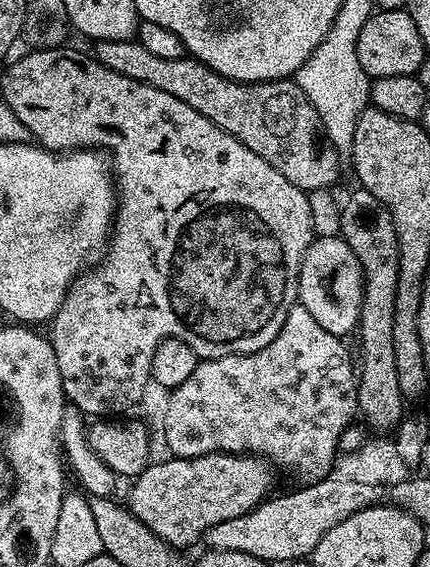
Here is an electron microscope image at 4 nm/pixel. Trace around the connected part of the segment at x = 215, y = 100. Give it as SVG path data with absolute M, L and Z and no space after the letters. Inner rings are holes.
M135 39L98 41L94 47L93 58L101 65L113 69L113 73L121 73L121 77L133 77L133 81L153 85L161 89L161 93L169 93L172 97L177 97L177 101L185 101L185 105L197 109L201 117L209 117L213 125L225 129L225 133L237 137L237 141L253 149L257 157L269 161L269 165L273 165L273 169L277 169L277 173L281 173L285 181L293 181L293 185L297 185L302 191L331 189L338 181L340 152L336 151L335 146L327 139L317 109L313 109L309 97L305 97L305 93L294 78L264 83L238 83L229 77L221 77L221 73L209 69L201 61L190 57L182 59L157 57L154 53L149 53L149 49L145 49L145 45L141 45Z

